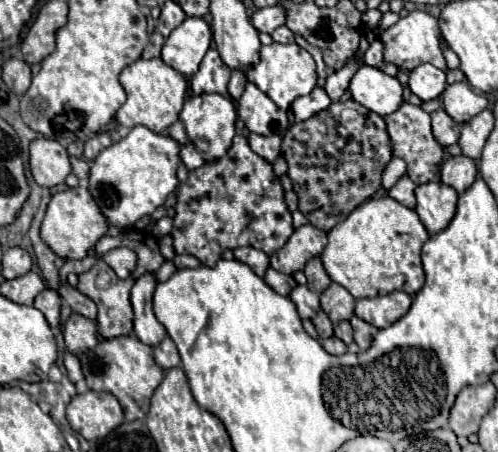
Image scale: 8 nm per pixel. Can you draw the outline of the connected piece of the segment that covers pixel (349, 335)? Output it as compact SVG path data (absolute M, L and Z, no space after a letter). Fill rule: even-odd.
M339 322L337 328L335 328L335 336L341 338L345 344L351 344L353 342L353 328L349 322Z

